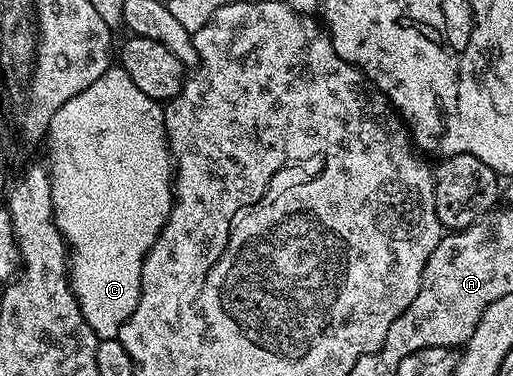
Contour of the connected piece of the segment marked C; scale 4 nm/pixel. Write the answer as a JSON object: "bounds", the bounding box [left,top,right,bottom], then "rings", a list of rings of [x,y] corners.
{"bounds":[47,65,175,340],"rings":[[[119,65],[110,66],[109,70],[99,77],[83,93],[75,93],[49,126],[47,136],[49,142],[49,163],[47,170],[51,181],[51,201],[53,202],[53,219],[57,222],[57,228],[61,231],[65,239],[65,246],[69,253],[69,283],[73,287],[75,297],[79,301],[79,309],[91,325],[91,329],[96,333],[98,340],[115,339],[119,329],[135,313],[135,305],[139,305],[139,293],[141,292],[141,278],[143,277],[143,261],[149,256],[150,249],[155,245],[163,225],[169,222],[169,214],[173,208],[173,196],[175,194],[175,167],[171,162],[171,152],[169,144],[165,138],[165,112],[162,104],[158,100],[147,97],[147,93],[142,93],[139,85],[127,77],[127,73]]]}

